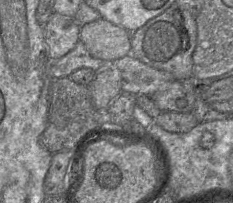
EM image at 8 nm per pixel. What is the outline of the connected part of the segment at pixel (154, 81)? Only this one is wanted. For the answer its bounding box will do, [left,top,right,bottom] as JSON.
[113,53,175,96]

